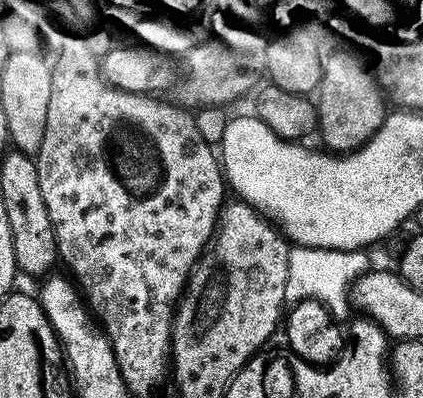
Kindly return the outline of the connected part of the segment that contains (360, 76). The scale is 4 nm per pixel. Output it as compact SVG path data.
M339 50L324 59L315 103L319 114L319 136L322 136L324 142L322 145L328 151L338 154L363 146L379 130L387 115L387 102L372 67L353 50Z

